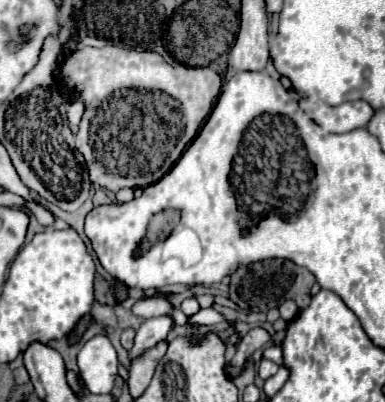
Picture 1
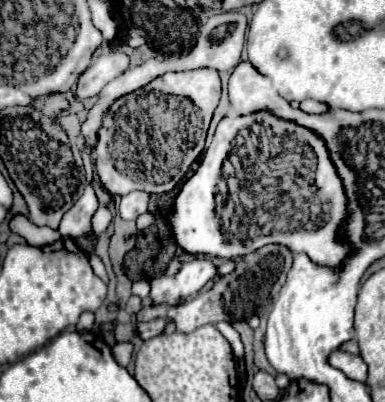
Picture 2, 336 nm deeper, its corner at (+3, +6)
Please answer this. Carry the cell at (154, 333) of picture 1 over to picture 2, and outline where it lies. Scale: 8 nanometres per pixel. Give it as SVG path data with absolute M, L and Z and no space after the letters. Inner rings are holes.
M197 255L181 267L175 277L155 277L151 279L151 299L155 305L177 305L189 295L201 291L201 287L217 275L213 259Z

